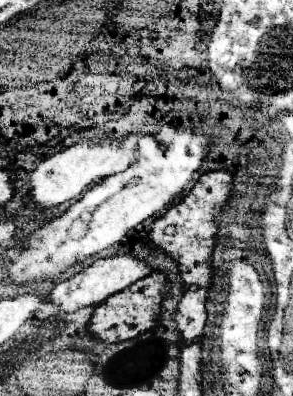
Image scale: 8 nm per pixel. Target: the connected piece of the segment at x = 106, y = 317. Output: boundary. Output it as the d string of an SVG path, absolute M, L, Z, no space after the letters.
M152 272L146 278L142 278L140 282L134 282L132 286L128 286L126 290L120 290L118 294L112 294L106 302L96 306L96 312L90 318L88 324L88 332L104 344L114 344L114 342L124 342L124 340L132 340L138 334L150 330L156 322L156 316L160 312L160 302L162 302L162 294L170 288L170 284L166 282L166 276L162 272Z

